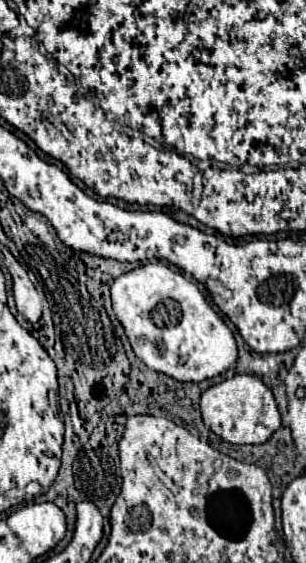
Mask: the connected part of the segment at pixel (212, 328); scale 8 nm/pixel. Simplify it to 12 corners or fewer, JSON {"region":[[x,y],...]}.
{"region":[[160,261],[112,283],[136,357],[200,383],[236,363],[232,331]]}

